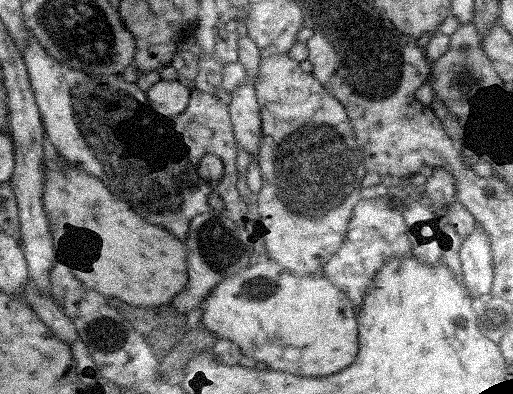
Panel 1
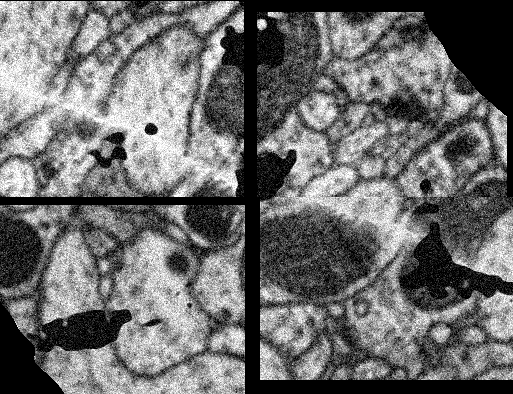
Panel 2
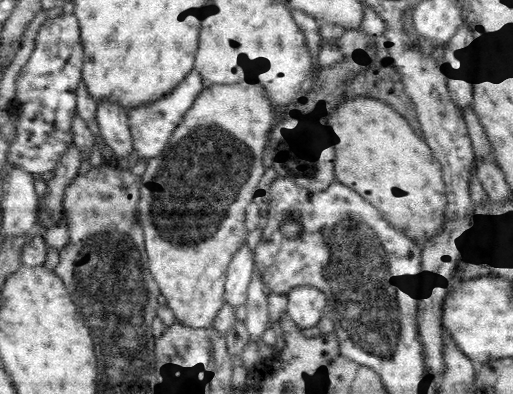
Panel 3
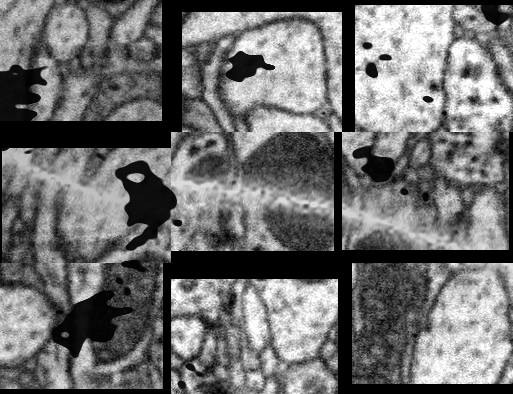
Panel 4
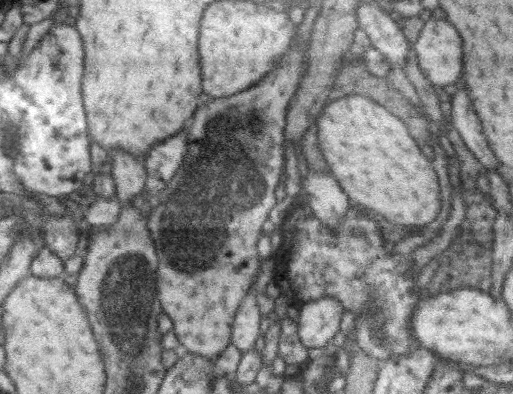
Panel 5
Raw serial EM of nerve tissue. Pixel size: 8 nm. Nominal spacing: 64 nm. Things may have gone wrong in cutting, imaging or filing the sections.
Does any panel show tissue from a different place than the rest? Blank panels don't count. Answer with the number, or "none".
none

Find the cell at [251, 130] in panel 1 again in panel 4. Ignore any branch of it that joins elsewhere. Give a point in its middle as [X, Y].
[254, 314]

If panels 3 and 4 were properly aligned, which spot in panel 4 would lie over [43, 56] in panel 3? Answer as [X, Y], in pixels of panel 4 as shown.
[482, 84]

